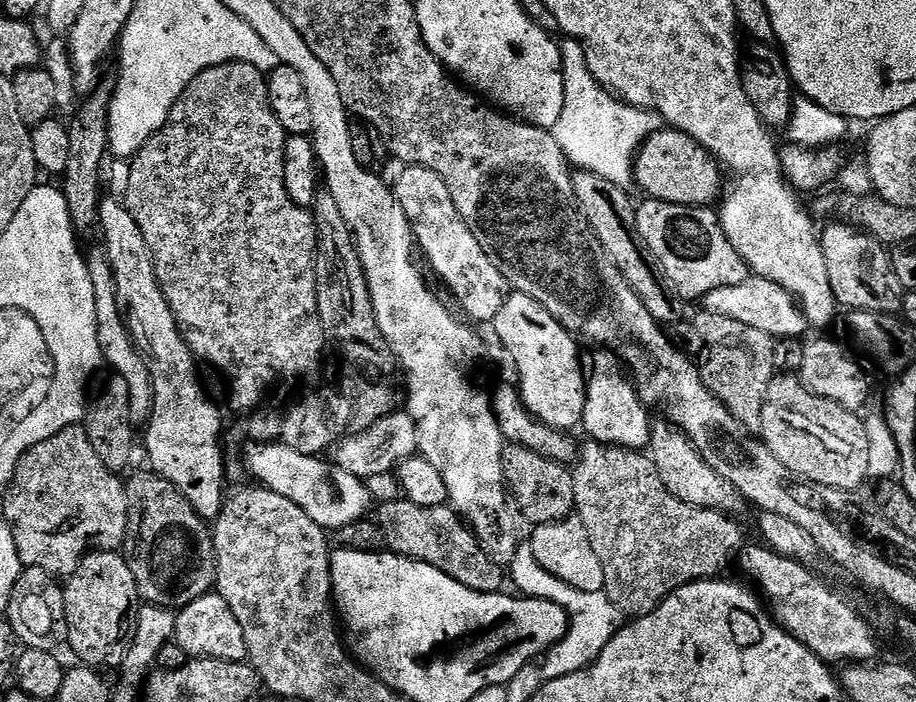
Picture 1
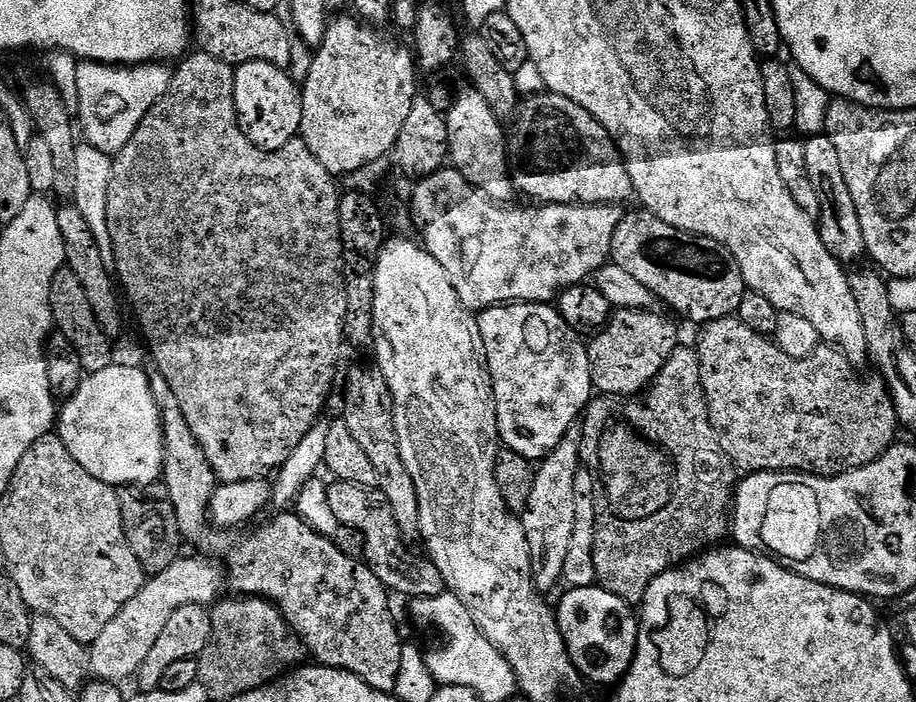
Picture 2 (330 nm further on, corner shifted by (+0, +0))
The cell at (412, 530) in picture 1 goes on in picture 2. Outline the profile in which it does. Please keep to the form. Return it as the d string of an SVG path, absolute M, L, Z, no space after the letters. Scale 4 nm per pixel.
M336 480L327 487L330 510L337 516L338 524L345 528L357 528L364 535L364 560L385 588L393 593L401 592L405 598L442 595L446 591L445 573L441 565L435 560L429 560L427 555L420 553L419 556L408 549L408 544L404 541L407 540L405 533L400 531L400 524L396 521L391 506L379 491L363 488L362 485L352 484L348 480Z

